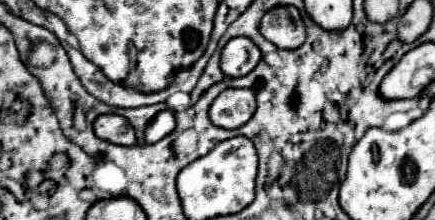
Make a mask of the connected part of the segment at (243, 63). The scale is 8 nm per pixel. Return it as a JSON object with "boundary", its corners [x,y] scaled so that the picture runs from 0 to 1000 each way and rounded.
{"boundary":[[[531,173],[508,236],[508,318],[526,355],[568,345],[605,264],[591,200],[572,173]]]}

